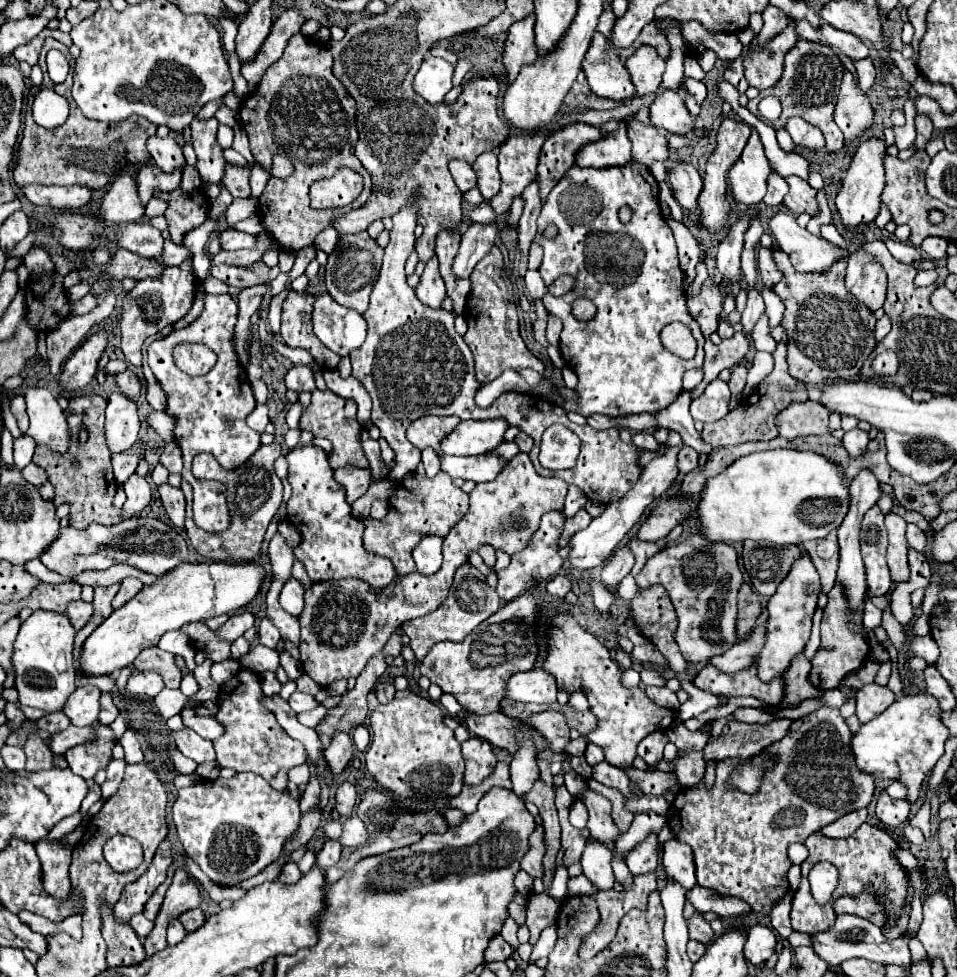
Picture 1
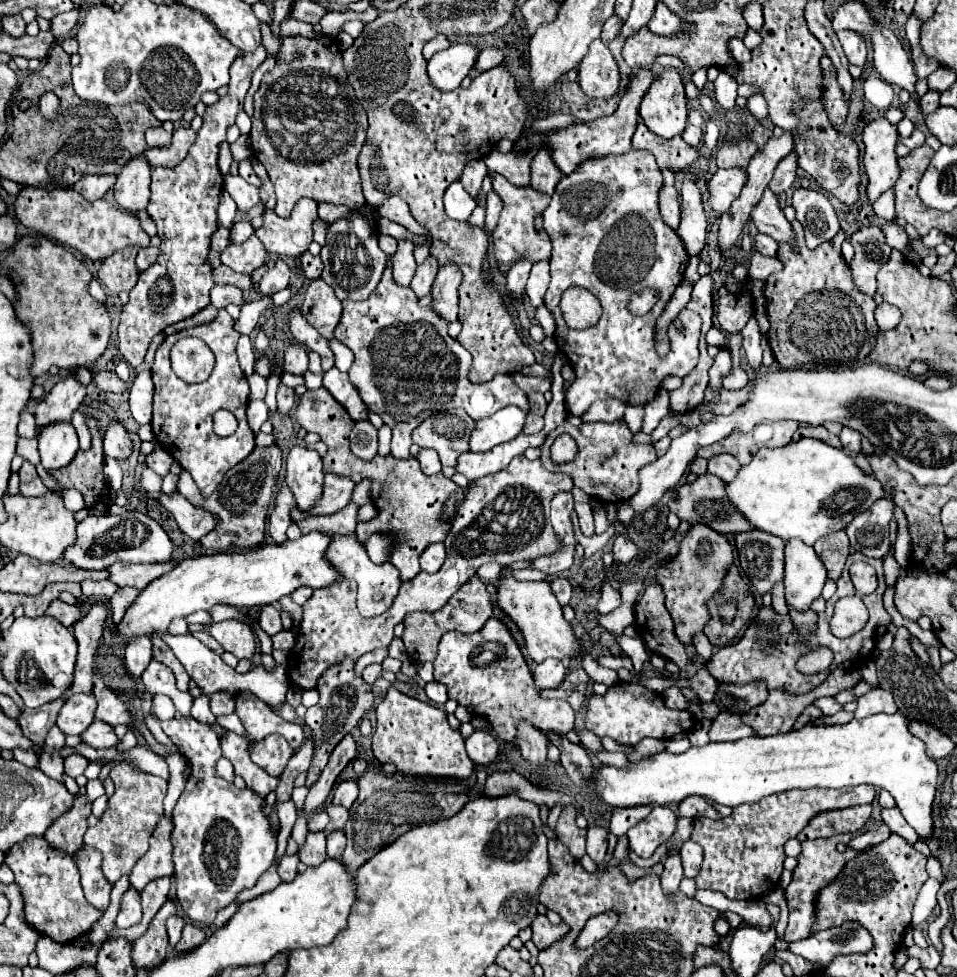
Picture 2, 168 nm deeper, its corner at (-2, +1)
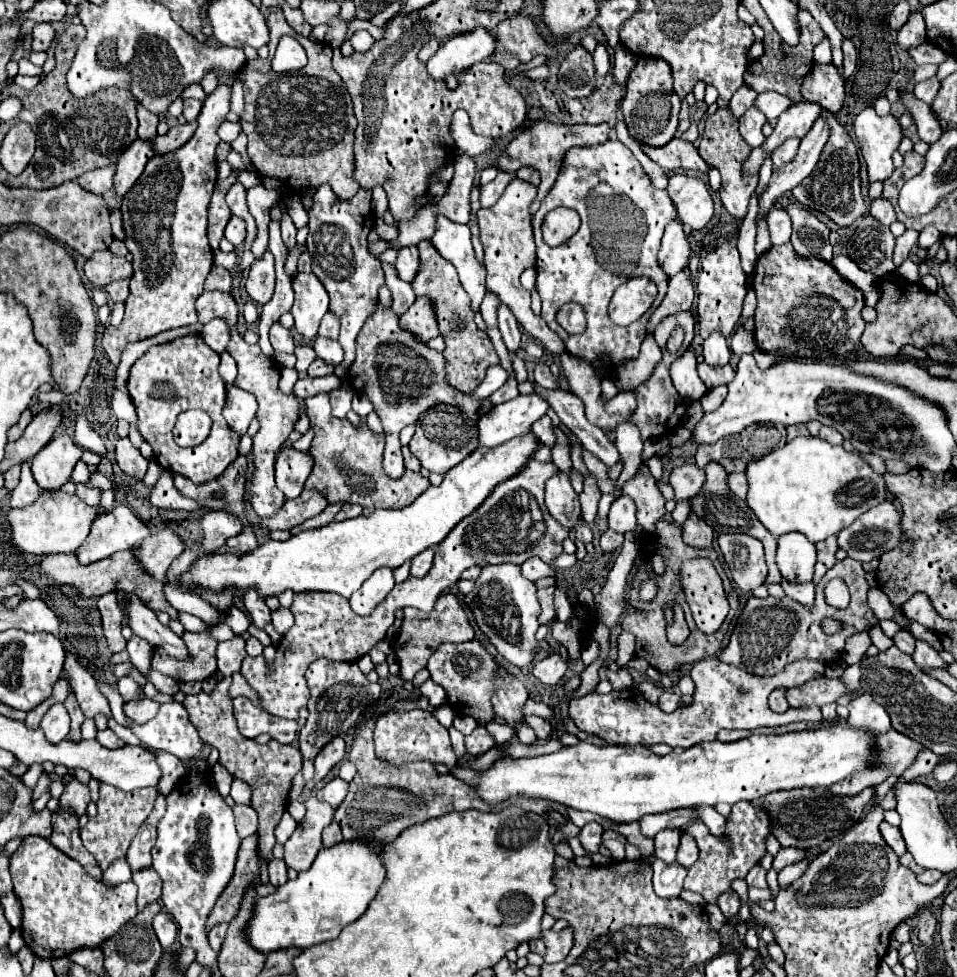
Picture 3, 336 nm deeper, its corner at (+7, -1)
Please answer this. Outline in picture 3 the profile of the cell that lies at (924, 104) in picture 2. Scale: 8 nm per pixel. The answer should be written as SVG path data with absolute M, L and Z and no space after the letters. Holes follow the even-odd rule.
M930 77L930 79L926 79L926 81L916 83L916 87L914 87L914 95L916 95L920 101L924 101L924 103L930 105L930 103L934 101L938 89L940 89L940 81L938 81L936 77Z

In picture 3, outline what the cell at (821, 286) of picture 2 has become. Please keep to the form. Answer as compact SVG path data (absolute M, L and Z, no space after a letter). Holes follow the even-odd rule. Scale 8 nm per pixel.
M790 243L776 245L758 257L752 287L758 297L758 307L754 313L754 339L760 349L792 351L798 353L802 361L840 363L858 347L860 335L866 327L866 321L860 315L864 307L864 295L860 289L840 277L840 273L830 263L820 259L798 259Z

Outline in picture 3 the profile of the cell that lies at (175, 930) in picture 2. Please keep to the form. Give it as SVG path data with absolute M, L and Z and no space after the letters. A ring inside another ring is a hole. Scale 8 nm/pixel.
M160 911L154 917L152 927L154 927L154 933L156 933L162 949L170 949L174 945L174 941L176 941L176 935L178 935L174 919L170 919L170 915L166 911Z

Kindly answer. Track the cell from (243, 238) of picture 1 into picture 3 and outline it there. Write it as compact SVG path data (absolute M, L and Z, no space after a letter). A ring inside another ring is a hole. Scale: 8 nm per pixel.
M232 217L232 219L228 221L228 225L226 225L224 237L226 237L234 247L242 245L242 241L244 241L244 237L246 237L246 225L244 225L244 219Z

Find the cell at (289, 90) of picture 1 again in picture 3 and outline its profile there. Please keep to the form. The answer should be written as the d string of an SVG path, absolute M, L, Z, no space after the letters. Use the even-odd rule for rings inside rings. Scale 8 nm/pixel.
M300 37L298 41L308 55L308 65L302 71L294 75L286 73L286 77L284 73L274 73L270 67L274 55L270 51L268 59L246 61L246 67L242 67L242 71L234 77L244 83L244 113L240 117L240 125L248 137L248 155L258 173L260 169L276 169L276 177L264 177L262 181L268 189L284 191L286 185L312 185L316 189L322 183L330 183L340 199L352 199L360 189L358 181L354 179L352 143L354 143L356 117L352 111L352 99L344 89L340 75L332 69L332 47L326 43L314 45L306 37Z

